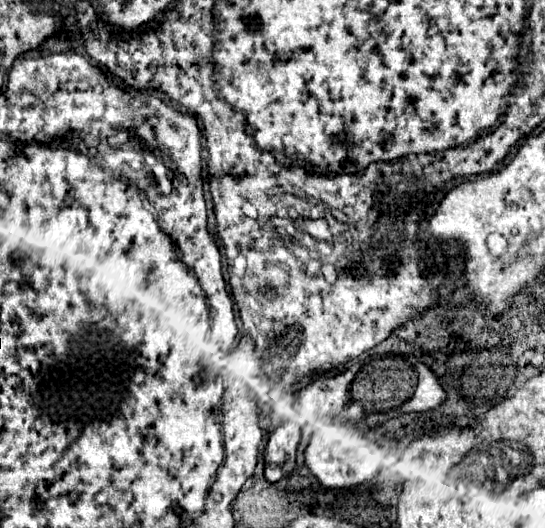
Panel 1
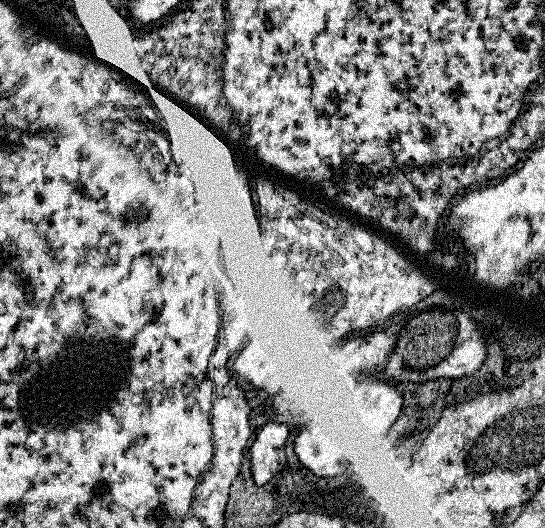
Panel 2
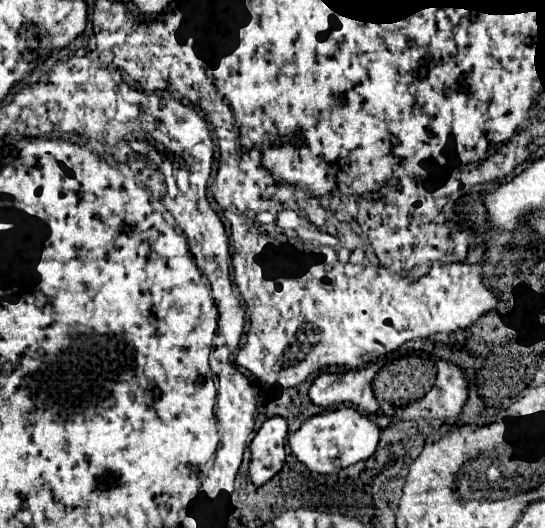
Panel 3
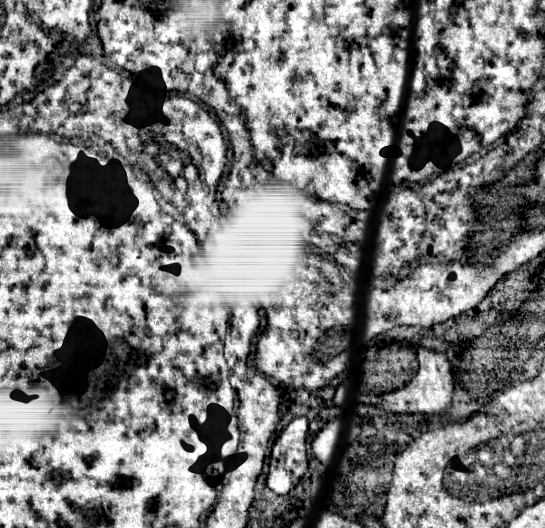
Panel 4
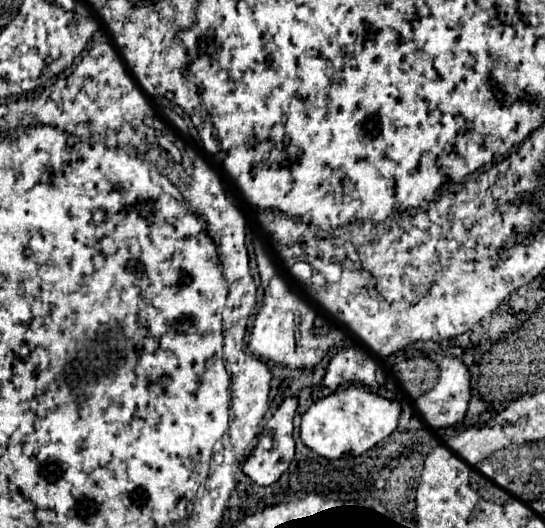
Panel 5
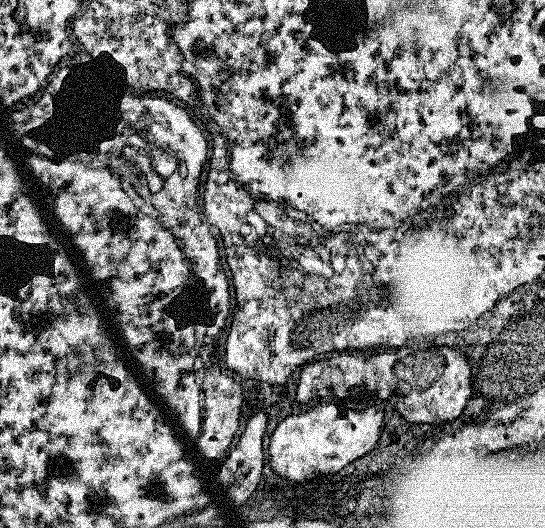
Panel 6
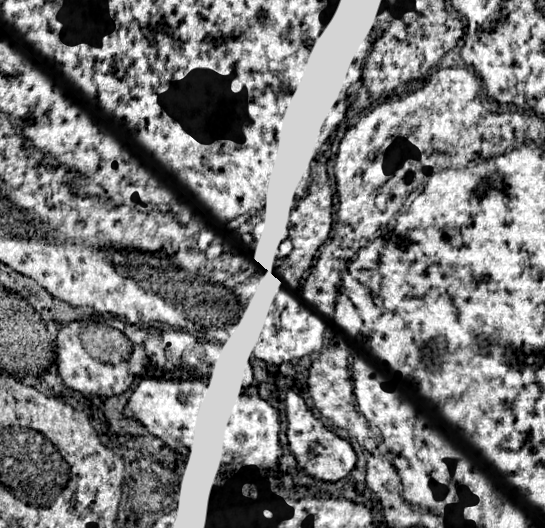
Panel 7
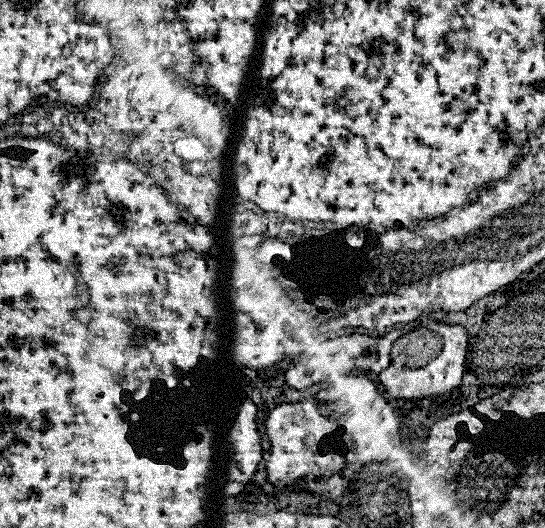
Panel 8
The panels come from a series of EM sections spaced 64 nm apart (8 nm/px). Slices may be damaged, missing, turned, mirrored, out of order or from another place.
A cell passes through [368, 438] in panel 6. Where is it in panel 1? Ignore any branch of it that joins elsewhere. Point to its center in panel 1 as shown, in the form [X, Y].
[341, 457]

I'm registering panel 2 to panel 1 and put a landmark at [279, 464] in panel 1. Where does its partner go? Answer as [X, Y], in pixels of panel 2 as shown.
[270, 463]

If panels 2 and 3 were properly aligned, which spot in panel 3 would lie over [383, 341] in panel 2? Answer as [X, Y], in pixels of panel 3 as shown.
[353, 385]

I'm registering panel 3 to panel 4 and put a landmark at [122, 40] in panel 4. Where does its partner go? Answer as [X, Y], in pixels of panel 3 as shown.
[116, 39]

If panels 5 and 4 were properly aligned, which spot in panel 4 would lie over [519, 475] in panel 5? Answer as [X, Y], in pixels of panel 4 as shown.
[516, 465]

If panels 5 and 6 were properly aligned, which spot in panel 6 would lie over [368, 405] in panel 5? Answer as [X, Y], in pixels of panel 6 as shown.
[340, 425]

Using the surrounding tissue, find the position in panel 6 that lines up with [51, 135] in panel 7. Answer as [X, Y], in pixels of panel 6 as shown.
[493, 161]

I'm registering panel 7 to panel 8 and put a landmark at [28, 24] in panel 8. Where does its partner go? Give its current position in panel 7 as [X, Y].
[544, 25]

